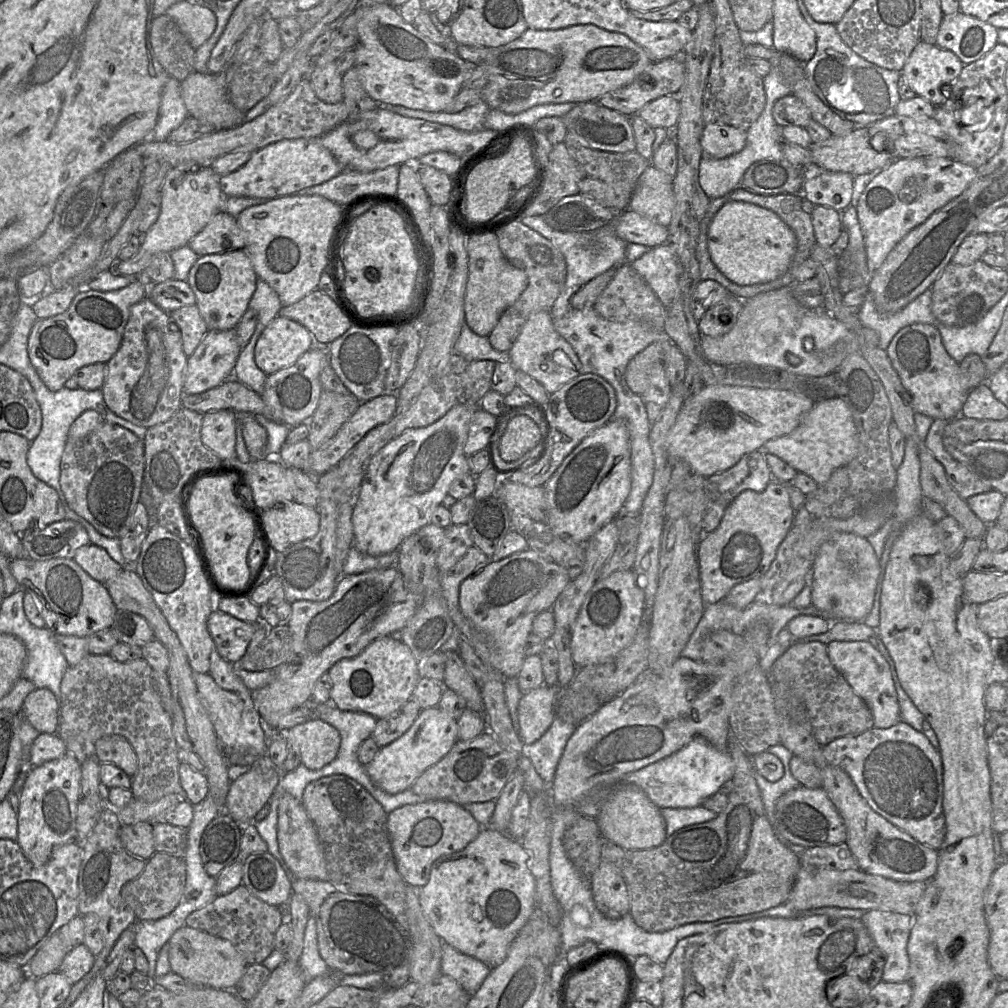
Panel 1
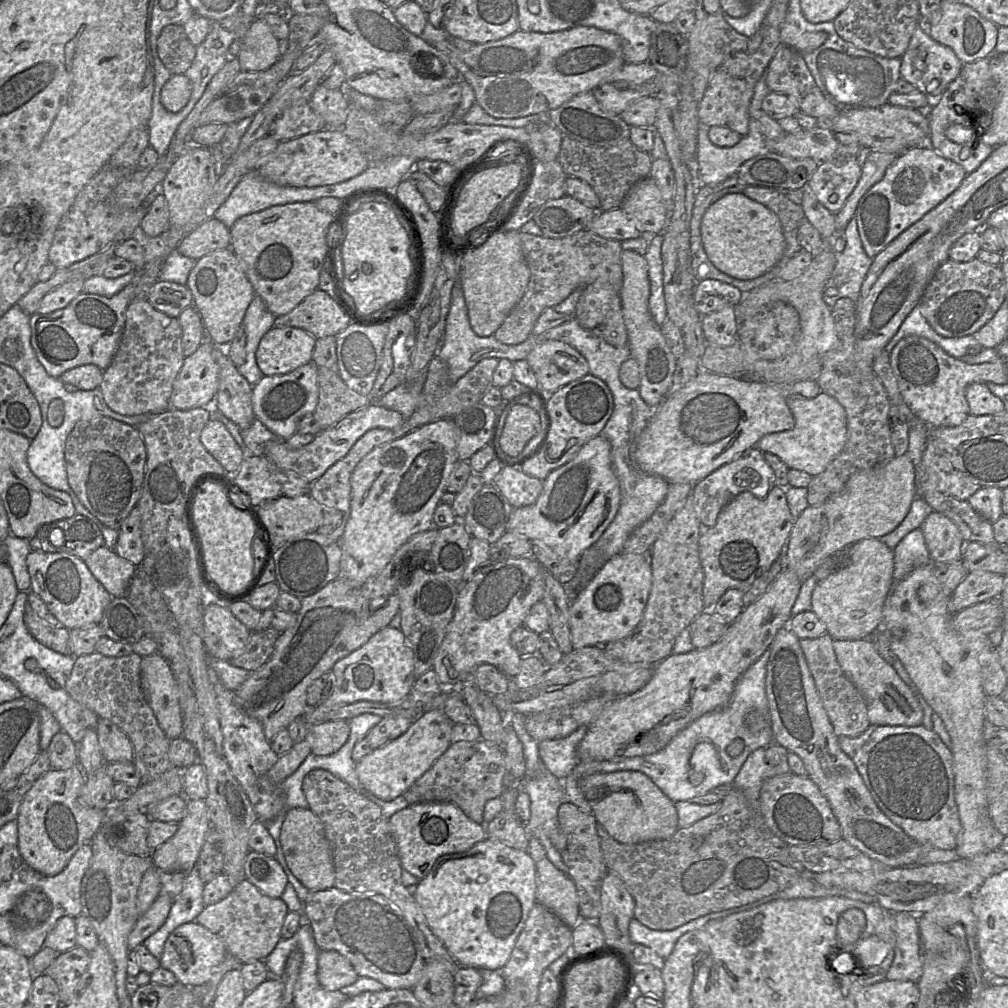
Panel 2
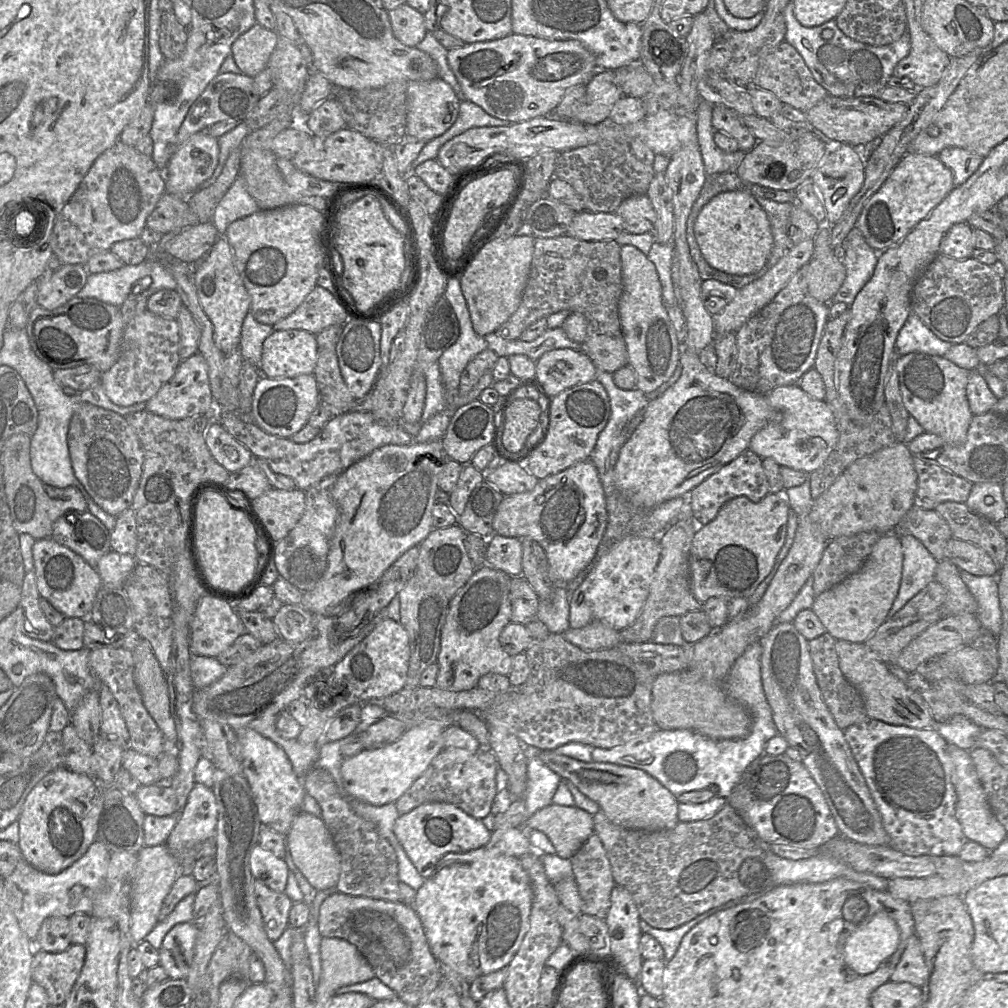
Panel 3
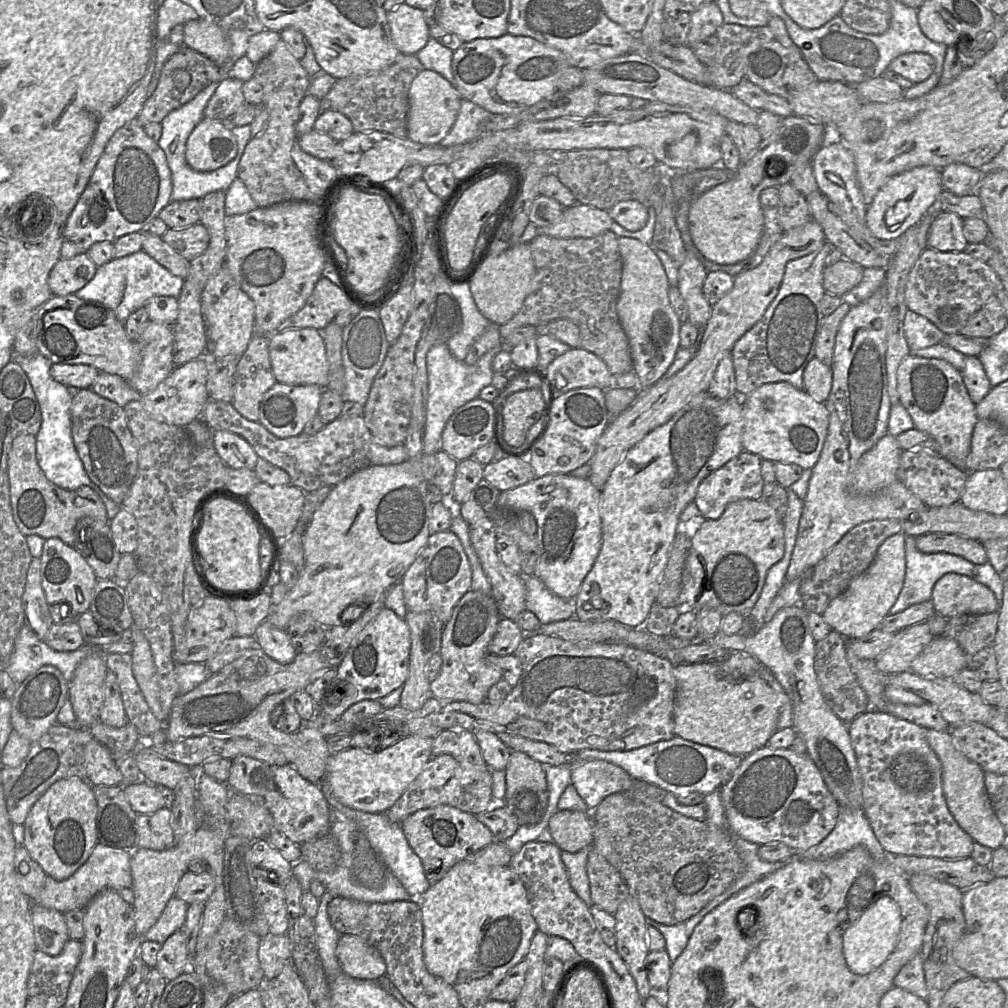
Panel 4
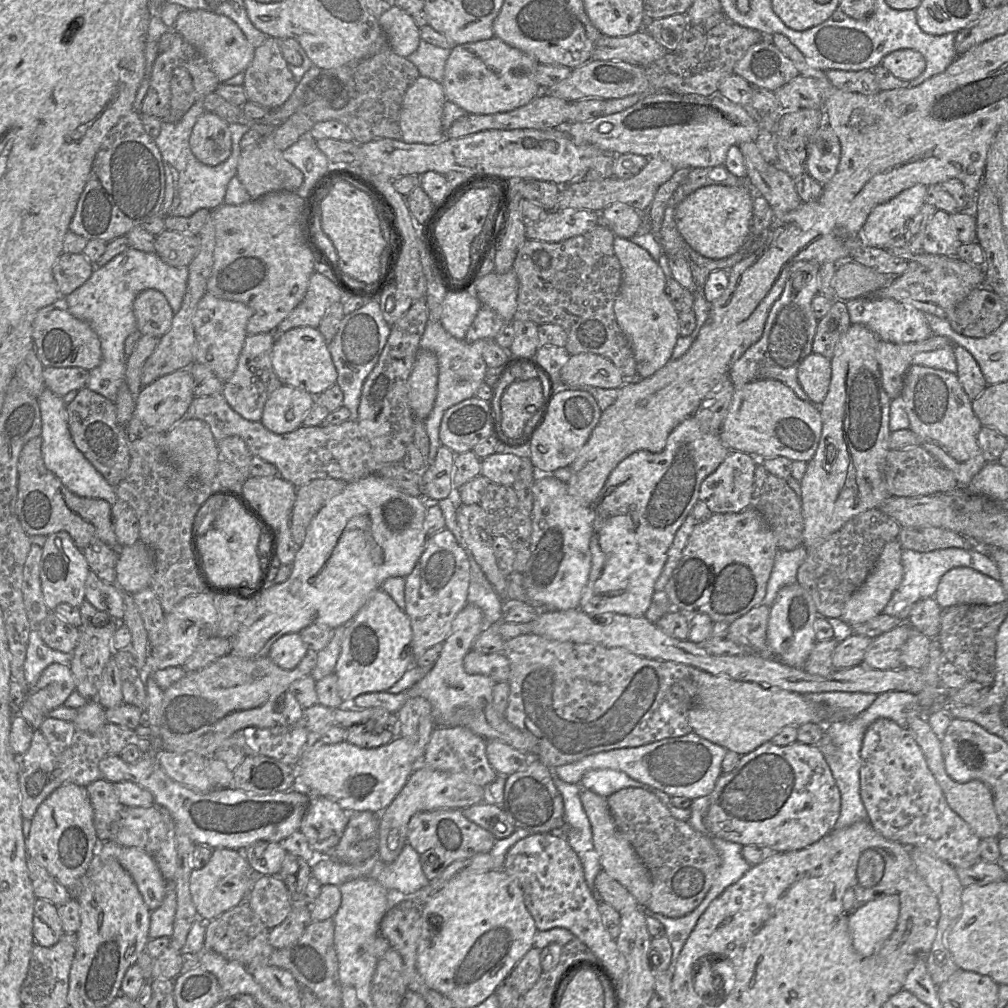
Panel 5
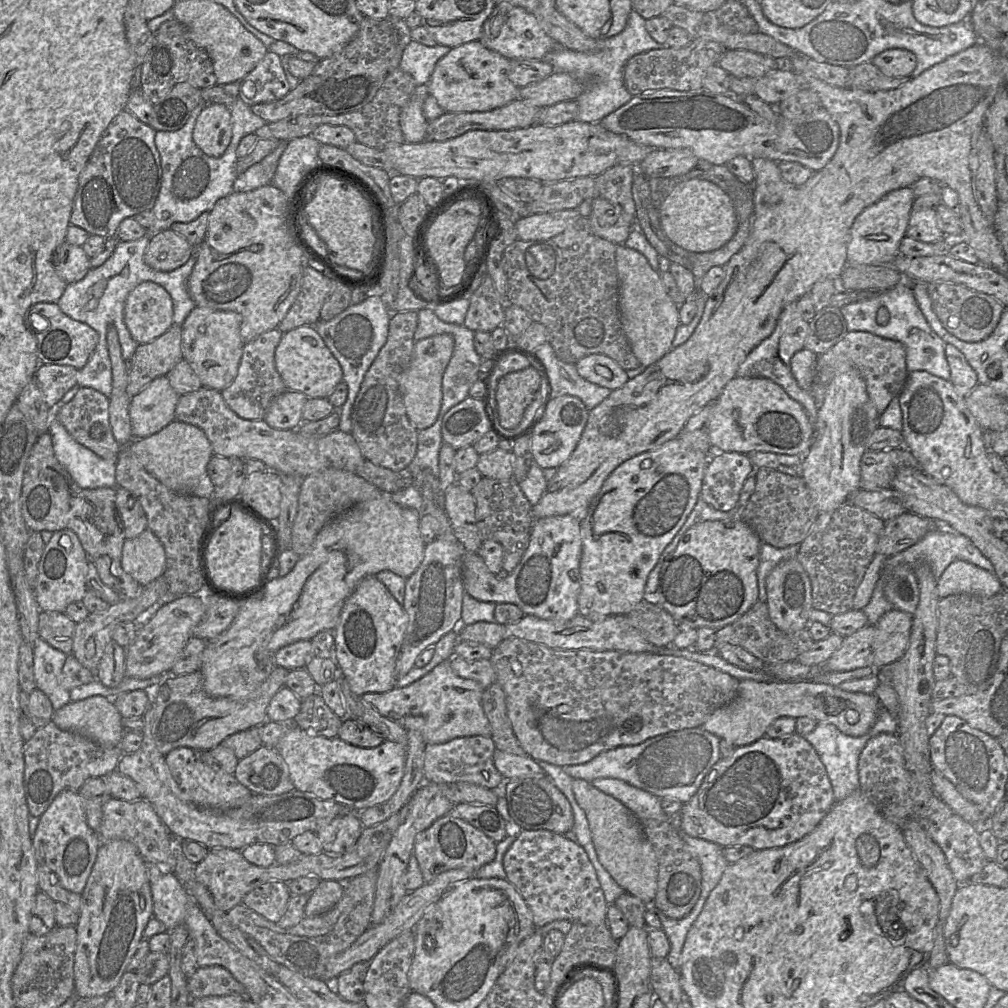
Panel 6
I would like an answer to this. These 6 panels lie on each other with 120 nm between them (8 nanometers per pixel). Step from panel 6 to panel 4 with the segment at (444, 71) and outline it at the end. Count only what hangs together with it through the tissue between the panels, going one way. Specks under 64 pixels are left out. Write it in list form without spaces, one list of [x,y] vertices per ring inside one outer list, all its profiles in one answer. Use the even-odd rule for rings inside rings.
[[[509,33],[464,42],[452,55],[452,73],[460,96],[501,115],[520,113],[555,93],[559,77],[570,66],[560,50],[529,36]]]

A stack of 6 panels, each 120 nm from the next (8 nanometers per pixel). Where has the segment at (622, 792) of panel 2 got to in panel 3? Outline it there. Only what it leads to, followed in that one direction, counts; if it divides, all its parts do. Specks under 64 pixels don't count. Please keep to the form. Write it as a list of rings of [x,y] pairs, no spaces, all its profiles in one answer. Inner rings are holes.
[[[552,750],[537,752],[562,781],[572,782],[581,793],[595,801],[613,823],[646,831],[672,829],[678,824],[677,797],[646,772],[611,763],[582,762]]]

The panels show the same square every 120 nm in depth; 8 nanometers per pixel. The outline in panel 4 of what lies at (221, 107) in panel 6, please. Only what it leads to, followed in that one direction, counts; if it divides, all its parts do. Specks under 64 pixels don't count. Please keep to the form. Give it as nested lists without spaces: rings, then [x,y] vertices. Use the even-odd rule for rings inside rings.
[[[204,117],[187,140],[186,161],[196,171],[210,172],[231,162],[237,151],[231,127],[224,121]]]

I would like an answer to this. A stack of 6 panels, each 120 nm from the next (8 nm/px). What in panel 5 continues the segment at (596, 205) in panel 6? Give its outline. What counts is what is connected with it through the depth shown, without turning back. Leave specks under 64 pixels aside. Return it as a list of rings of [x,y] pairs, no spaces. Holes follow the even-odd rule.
[[[615,202],[599,213],[599,224],[606,225],[615,236],[630,239],[642,224],[642,213],[625,203]]]

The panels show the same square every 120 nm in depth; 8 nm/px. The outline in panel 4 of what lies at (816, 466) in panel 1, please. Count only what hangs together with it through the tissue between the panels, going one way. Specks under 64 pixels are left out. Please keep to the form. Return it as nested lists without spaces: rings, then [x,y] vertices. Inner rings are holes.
[[[787,382],[766,383],[742,398],[743,450],[758,456],[761,460],[793,463],[803,470],[813,469],[822,451],[829,424],[829,413],[823,403],[814,401],[803,389],[796,389]]]

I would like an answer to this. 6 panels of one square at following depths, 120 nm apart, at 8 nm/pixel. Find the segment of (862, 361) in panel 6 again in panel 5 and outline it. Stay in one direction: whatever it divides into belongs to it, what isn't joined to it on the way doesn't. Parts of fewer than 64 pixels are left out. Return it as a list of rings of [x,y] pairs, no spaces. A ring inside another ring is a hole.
[[[932,335],[930,338],[904,344],[879,340],[876,347],[876,359],[879,364],[885,392],[891,400],[902,395],[906,373],[912,365],[915,354],[933,351],[952,345],[945,336]]]

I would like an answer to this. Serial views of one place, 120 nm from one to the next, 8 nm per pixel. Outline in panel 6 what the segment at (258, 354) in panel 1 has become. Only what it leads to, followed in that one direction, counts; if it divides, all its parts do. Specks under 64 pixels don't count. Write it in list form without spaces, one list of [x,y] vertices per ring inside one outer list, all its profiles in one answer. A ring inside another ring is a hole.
[[[300,326],[283,336],[275,351],[275,366],[287,389],[305,394],[308,398],[328,398],[343,380],[343,370],[314,326]]]

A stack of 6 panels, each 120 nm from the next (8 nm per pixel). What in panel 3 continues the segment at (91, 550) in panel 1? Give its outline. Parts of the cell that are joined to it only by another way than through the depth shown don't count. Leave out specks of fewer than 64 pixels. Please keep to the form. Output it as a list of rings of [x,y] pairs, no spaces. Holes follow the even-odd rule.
[[[111,550],[100,558],[95,568],[104,585],[123,588],[135,566],[133,556]]]

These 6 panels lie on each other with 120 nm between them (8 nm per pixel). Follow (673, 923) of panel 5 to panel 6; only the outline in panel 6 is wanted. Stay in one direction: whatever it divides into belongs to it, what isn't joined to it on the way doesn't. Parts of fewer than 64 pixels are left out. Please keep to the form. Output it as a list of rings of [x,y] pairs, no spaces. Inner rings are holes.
[[[699,901],[696,909],[692,909],[688,915],[682,919],[672,919],[667,917],[661,910],[659,910],[654,902],[647,905],[647,910],[654,912],[660,919],[662,924],[662,929],[664,930],[668,940],[670,942],[670,951],[666,957],[671,966],[679,971],[680,968],[680,955],[682,948],[690,930],[692,924],[702,911],[705,903],[704,901]]]

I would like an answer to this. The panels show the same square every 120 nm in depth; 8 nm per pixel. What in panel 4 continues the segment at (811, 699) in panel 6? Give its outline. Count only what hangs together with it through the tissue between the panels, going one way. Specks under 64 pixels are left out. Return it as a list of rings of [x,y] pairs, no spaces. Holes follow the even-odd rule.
[[[726,655],[706,663],[674,666],[674,734],[729,754],[746,756],[766,746],[778,730],[780,704],[775,690],[759,676],[725,672],[723,665],[728,659]]]

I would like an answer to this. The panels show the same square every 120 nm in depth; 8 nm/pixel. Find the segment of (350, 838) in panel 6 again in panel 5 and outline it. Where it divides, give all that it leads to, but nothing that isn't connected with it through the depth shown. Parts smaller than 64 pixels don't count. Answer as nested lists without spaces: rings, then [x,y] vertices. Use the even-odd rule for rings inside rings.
[[[310,795],[299,831],[304,834],[317,856],[324,855],[338,844],[348,820],[349,812],[334,800]]]

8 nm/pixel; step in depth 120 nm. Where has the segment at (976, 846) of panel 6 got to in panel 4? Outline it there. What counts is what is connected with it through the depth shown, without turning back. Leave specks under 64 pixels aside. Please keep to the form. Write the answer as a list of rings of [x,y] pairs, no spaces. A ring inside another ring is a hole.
[[[869,709],[853,719],[847,724],[848,733],[852,742],[852,747],[856,756],[856,760],[861,773],[863,786],[863,811],[869,824],[875,834],[878,842],[888,855],[897,856],[916,856],[916,857],[935,857],[939,859],[963,859],[971,856],[974,841],[973,839],[958,825],[950,813],[942,789],[942,766],[941,763],[931,749],[927,740],[927,729],[905,721],[903,719],[896,718],[887,713]]]

